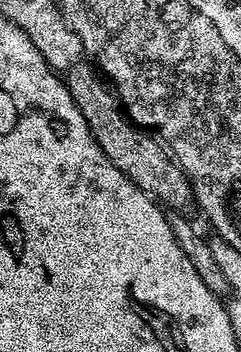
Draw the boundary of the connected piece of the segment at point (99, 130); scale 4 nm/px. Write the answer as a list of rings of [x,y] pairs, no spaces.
[[[81,59],[66,70],[66,84],[98,147],[106,155],[106,159],[110,159],[110,163],[118,167],[118,171],[125,173],[142,192],[169,210],[184,211],[188,204],[193,204],[192,185],[176,166],[167,148],[149,130],[128,120],[116,100],[115,92],[105,84],[101,74],[87,60]]]

